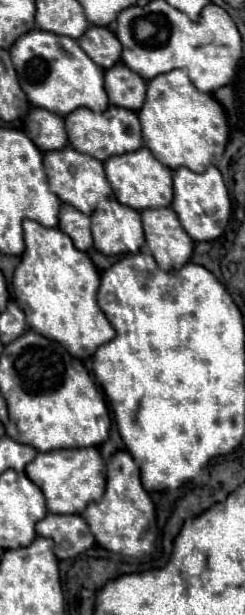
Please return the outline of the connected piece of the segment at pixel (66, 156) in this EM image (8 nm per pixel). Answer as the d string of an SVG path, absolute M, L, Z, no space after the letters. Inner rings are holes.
M66 146L62 150L44 152L44 170L46 170L50 190L54 190L54 194L58 194L58 198L62 202L74 206L76 210L80 210L84 214L92 214L94 206L102 198L108 198L112 194L110 184L108 184L106 174L104 174L102 162L90 154L74 150L72 146Z

